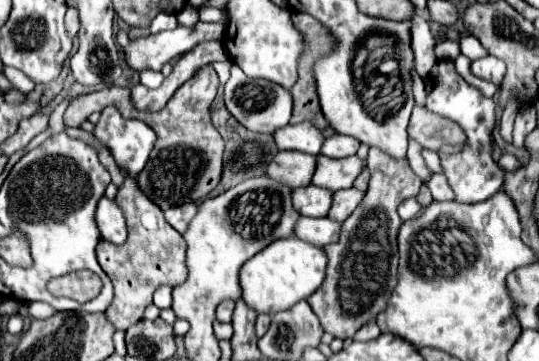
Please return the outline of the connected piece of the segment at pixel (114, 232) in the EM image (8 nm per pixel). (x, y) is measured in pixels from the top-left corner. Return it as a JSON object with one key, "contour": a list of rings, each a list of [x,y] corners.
{"contour":[[[102,197],[98,201],[96,225],[104,241],[114,243],[114,245],[122,245],[126,241],[126,221],[116,201],[110,201],[108,197]]]}

